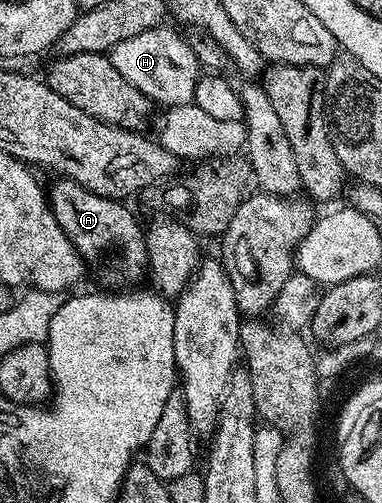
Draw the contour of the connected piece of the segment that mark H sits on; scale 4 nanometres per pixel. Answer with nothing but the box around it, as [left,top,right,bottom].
[110,27,202,105]

